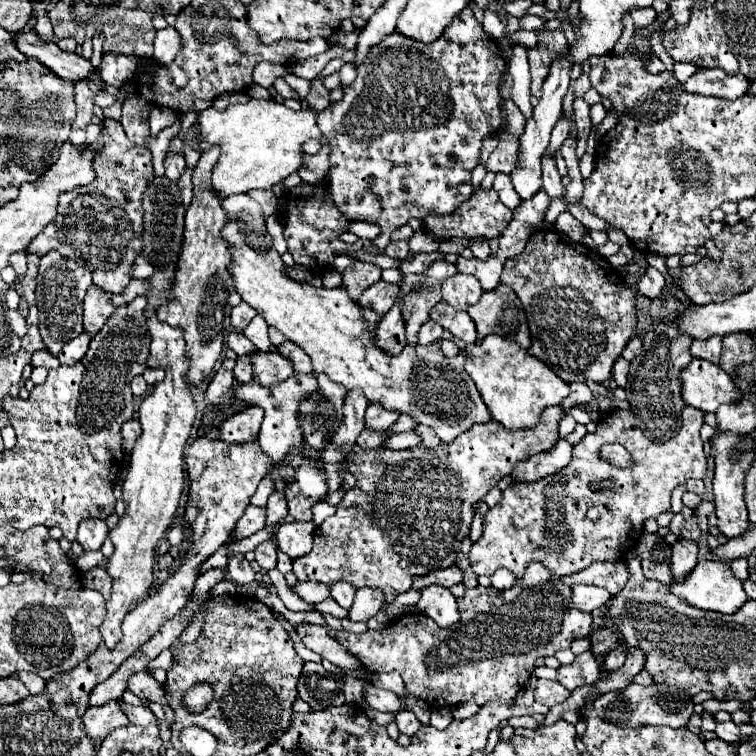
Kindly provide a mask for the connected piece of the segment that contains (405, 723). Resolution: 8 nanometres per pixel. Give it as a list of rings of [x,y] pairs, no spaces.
[[[401,710],[401,712],[395,716],[395,722],[397,722],[397,726],[399,726],[399,732],[401,732],[401,734],[407,734],[407,736],[413,736],[413,734],[419,730],[419,726],[421,726],[419,718],[417,718],[413,712],[409,712],[409,710]]]

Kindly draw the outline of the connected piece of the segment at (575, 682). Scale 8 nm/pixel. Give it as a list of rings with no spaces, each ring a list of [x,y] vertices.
[[[591,650],[579,654],[573,664],[569,666],[561,666],[557,670],[557,680],[567,688],[567,690],[575,690],[579,686],[585,684],[593,684],[599,678],[599,662],[595,660],[595,656],[591,656]]]

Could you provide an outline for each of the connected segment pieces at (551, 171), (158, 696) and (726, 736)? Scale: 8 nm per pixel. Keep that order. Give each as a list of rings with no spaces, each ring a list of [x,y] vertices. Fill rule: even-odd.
[[[543,154],[541,166],[543,166],[543,190],[545,190],[551,198],[563,196],[563,194],[565,194],[565,188],[561,186],[561,176],[559,176],[559,172],[557,172],[555,158],[553,158],[551,154]]]
[[[147,670],[133,674],[133,676],[129,678],[127,688],[129,688],[135,696],[139,696],[139,698],[147,698],[147,700],[159,702],[166,712],[166,719],[169,726],[172,726],[175,721],[175,712],[167,703],[163,686],[161,686],[161,684],[147,672]]]
[[[717,712],[715,714],[715,720],[717,720],[717,728],[715,728],[715,734],[717,738],[725,740],[725,742],[737,742],[741,736],[739,736],[739,726],[731,720],[731,714],[729,712]]]

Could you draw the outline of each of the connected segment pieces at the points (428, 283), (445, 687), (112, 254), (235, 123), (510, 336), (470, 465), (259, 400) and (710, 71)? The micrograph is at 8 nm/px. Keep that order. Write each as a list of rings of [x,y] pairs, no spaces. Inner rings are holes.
[[[435,262],[423,274],[411,274],[403,278],[399,288],[399,302],[403,306],[403,318],[407,322],[407,342],[417,344],[417,332],[421,324],[429,320],[429,310],[441,300],[441,282],[457,274],[457,268],[447,262]]]
[[[533,562],[525,576],[515,582],[511,590],[495,590],[475,586],[465,590],[465,596],[457,600],[461,620],[451,628],[439,628],[429,616],[421,612],[403,614],[389,622],[385,628],[367,630],[363,634],[347,634],[325,626],[325,630],[337,638],[369,672],[391,672],[397,670],[403,676],[405,688],[419,700],[433,706],[455,706],[459,702],[475,700],[479,706],[487,702],[511,704],[519,690],[523,690],[533,674],[533,660],[541,656],[553,656],[561,648],[569,648],[573,640],[587,638],[591,632],[591,614],[571,606],[571,588],[561,584],[543,564]]]
[[[105,120],[103,134],[109,138],[101,152],[95,158],[95,180],[87,186],[79,186],[71,192],[61,194],[59,208],[57,208],[57,220],[49,224],[27,248],[27,252],[45,256],[49,250],[59,250],[63,256],[71,260],[85,260],[85,266],[93,274],[93,284],[99,284],[105,292],[121,294],[123,288],[129,284],[131,266],[135,262],[135,256],[141,252],[141,232],[143,232],[143,208],[141,208],[141,196],[145,192],[147,182],[151,182],[151,154],[145,146],[131,144],[127,140],[127,134],[123,132],[123,126],[115,120]]]
[[[249,100],[247,104],[231,104],[225,110],[207,108],[197,118],[197,128],[193,126],[185,140],[191,144],[193,150],[205,152],[213,144],[221,146],[219,162],[215,164],[211,186],[223,194],[239,194],[247,192],[251,188],[263,188],[269,190],[275,184],[281,184],[289,174],[299,172],[299,168],[305,166],[303,158],[307,156],[303,152],[303,144],[309,140],[317,140],[321,146],[327,144],[325,136],[319,132],[317,126],[317,110],[311,106],[301,110],[289,110],[285,104],[279,104],[275,100]],[[199,130],[201,146],[195,146]]]
[[[497,286],[491,292],[483,292],[481,300],[467,310],[477,326],[477,342],[489,334],[517,342],[521,348],[529,348],[531,336],[525,320],[523,306],[517,294],[509,286]]]
[[[551,406],[547,408],[541,418],[539,418],[539,424],[537,426],[531,426],[531,428],[525,428],[525,430],[507,430],[503,428],[497,420],[491,420],[491,424],[475,424],[473,428],[469,428],[467,432],[463,432],[461,436],[457,436],[453,442],[445,444],[441,442],[437,448],[425,448],[425,446],[413,446],[413,448],[405,448],[405,450],[387,450],[383,452],[383,456],[379,452],[367,452],[363,454],[363,458],[359,456],[359,462],[355,458],[355,462],[351,464],[351,470],[353,474],[357,476],[357,484],[355,488],[351,488],[345,498],[341,500],[341,504],[337,506],[337,512],[335,516],[327,518],[325,524],[321,524],[319,528],[315,528],[315,536],[313,536],[313,550],[311,554],[307,556],[301,556],[301,558],[295,558],[293,560],[293,574],[297,576],[297,580],[305,582],[305,580],[315,580],[315,582],[323,582],[327,586],[333,586],[335,582],[339,580],[345,580],[349,582],[353,588],[363,588],[363,586],[375,586],[375,588],[381,588],[385,592],[385,600],[387,602],[393,602],[399,594],[407,592],[411,588],[411,582],[413,582],[413,576],[417,574],[427,574],[431,570],[439,570],[439,568],[449,568],[455,564],[455,556],[457,556],[457,550],[459,550],[459,544],[461,540],[469,534],[469,526],[471,526],[471,520],[473,520],[473,504],[477,504],[481,498],[485,498],[485,494],[507,474],[511,474],[511,470],[515,468],[515,464],[519,464],[519,460],[525,460],[525,456],[533,456],[533,454],[539,454],[539,452],[545,452],[549,450],[559,434],[557,434],[557,424],[561,420],[561,414],[563,410],[559,406]]]
[[[293,374],[289,380],[283,380],[281,384],[275,386],[261,386],[259,382],[251,380],[249,384],[239,384],[237,380],[233,382],[233,396],[247,400],[247,402],[255,402],[259,406],[263,406],[265,416],[263,416],[263,424],[259,430],[259,446],[263,450],[263,454],[273,462],[273,464],[283,464],[285,458],[291,454],[293,448],[299,448],[303,442],[303,434],[301,434],[301,426],[299,426],[299,400],[311,392],[317,390],[317,380],[315,374]]]
[[[701,68],[685,84],[685,92],[699,92],[703,96],[721,96],[721,98],[739,98],[747,92],[749,82],[743,76],[729,76],[721,68]]]

